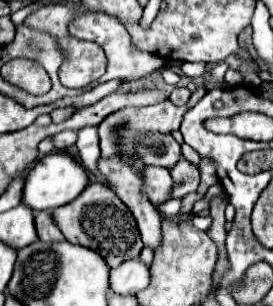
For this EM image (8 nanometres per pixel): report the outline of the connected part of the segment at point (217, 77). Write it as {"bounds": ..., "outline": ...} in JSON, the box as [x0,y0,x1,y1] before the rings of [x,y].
{"bounds":[208,63,228,89],"outline":[[[218,63],[208,77],[208,89],[220,89],[224,85],[224,73],[226,73],[228,65],[226,63]]]}

